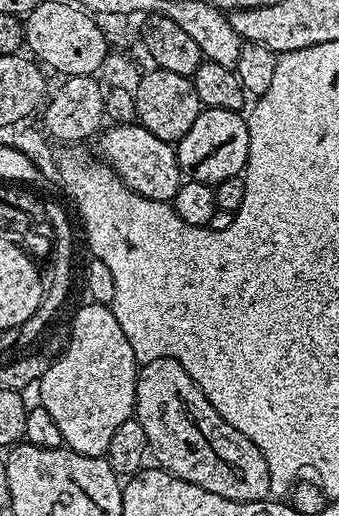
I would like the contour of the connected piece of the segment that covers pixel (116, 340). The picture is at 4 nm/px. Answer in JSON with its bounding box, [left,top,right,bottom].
[36,302,139,456]

